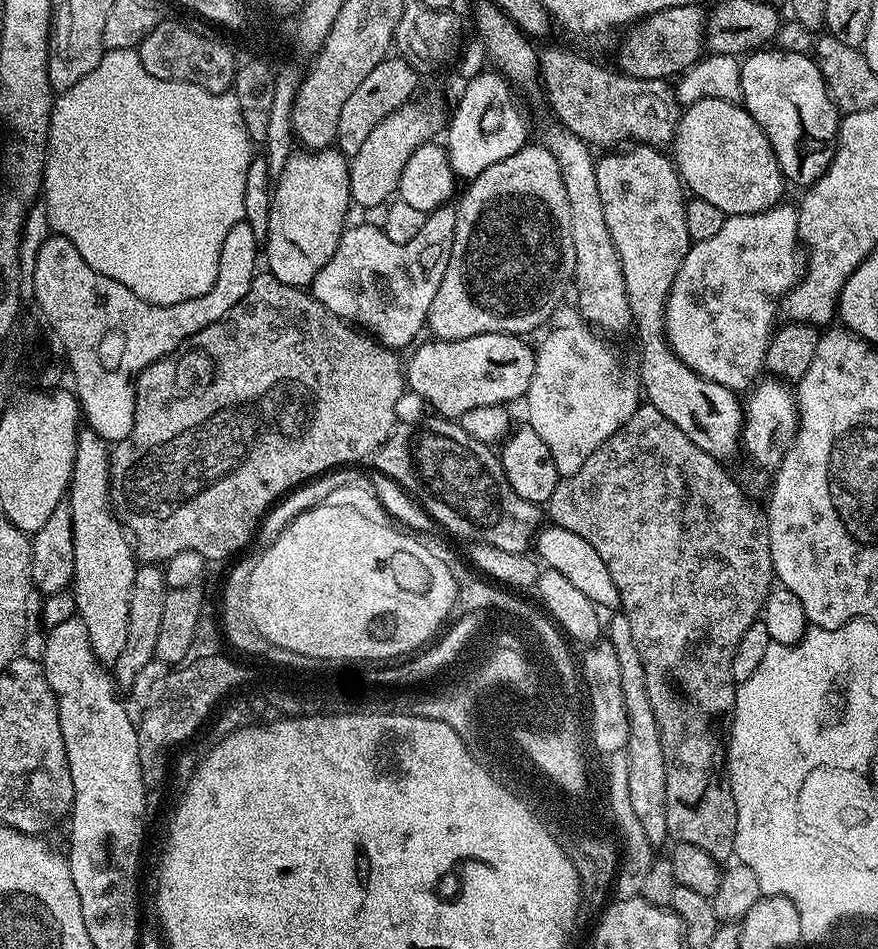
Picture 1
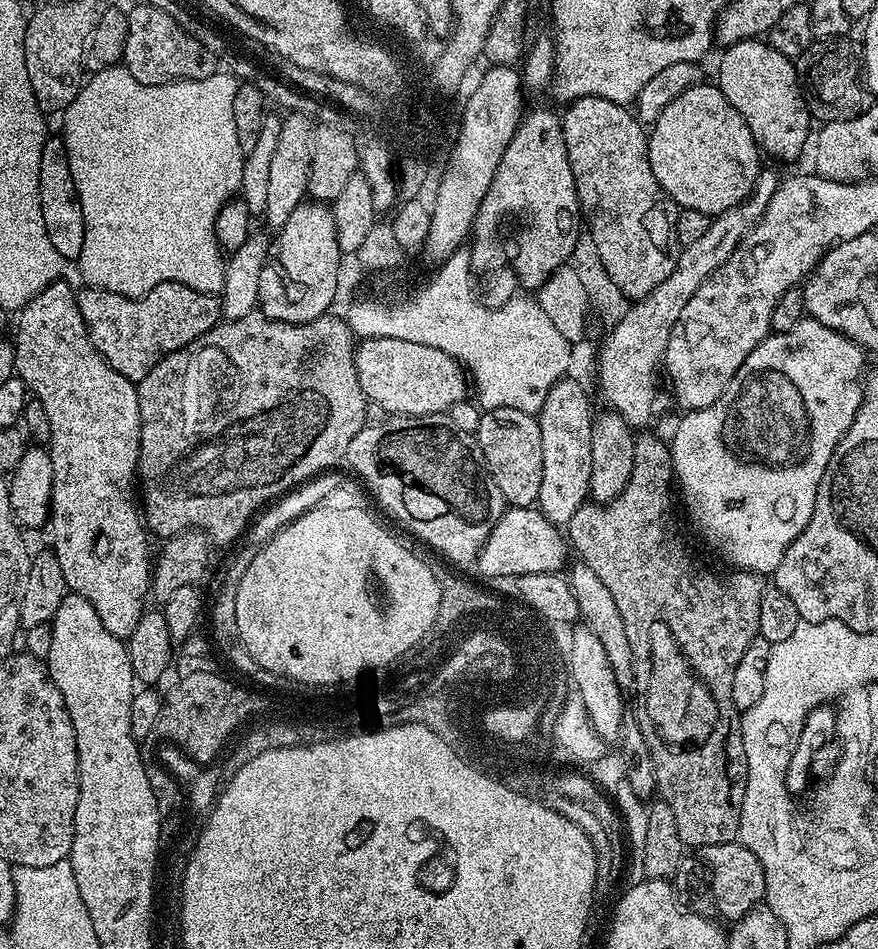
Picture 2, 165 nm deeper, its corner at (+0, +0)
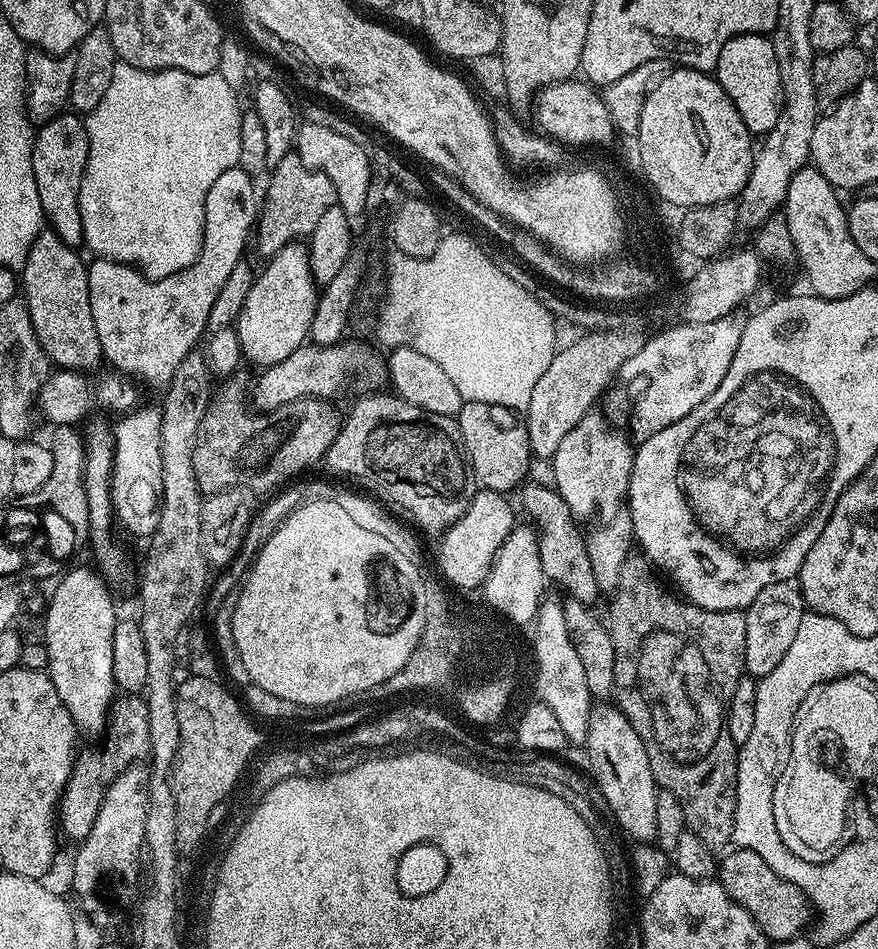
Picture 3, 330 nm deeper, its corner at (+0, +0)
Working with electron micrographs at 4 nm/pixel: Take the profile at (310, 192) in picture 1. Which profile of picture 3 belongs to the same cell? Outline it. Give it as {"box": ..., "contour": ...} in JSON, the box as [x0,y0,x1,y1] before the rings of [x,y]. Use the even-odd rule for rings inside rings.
{"box":[234,243,318,366],"contour":[[[303,243],[288,244],[265,264],[268,265],[262,270],[259,269],[253,286],[250,287],[250,292],[246,296],[245,304],[234,323],[243,359],[247,362],[249,360],[252,364],[260,364],[259,366],[282,362],[282,358],[290,358],[294,350],[304,347],[309,339],[308,331],[316,313],[318,299],[318,285],[316,279],[312,277],[308,250]]]}

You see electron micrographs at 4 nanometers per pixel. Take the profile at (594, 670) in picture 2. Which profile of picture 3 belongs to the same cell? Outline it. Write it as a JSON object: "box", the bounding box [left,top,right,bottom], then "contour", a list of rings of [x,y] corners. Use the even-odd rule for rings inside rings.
{"box":[586,702,658,842],"contour":[[[612,702],[597,703],[590,714],[590,730],[586,741],[588,764],[592,767],[592,776],[596,779],[596,784],[600,787],[600,792],[604,795],[604,800],[608,803],[613,818],[620,823],[621,830],[626,835],[633,836],[636,842],[652,842],[656,839],[657,799],[655,796],[658,785],[650,770],[650,758],[648,757],[650,748],[642,735],[641,729],[639,727],[636,729],[628,721],[626,713],[619,712],[614,705],[608,703]]]}

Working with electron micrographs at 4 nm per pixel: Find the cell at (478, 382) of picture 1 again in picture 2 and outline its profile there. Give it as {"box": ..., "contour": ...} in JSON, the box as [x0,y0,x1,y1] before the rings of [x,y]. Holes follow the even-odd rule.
{"box":[356,336,470,416],"contour":[[[373,336],[361,339],[356,345],[356,369],[365,396],[384,414],[439,416],[470,396],[465,365],[434,346],[422,346],[422,342]]]}

